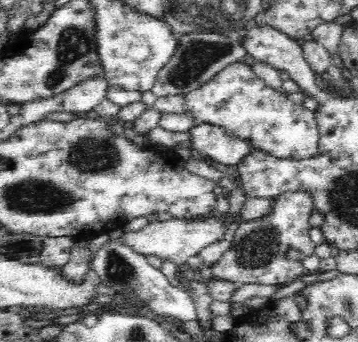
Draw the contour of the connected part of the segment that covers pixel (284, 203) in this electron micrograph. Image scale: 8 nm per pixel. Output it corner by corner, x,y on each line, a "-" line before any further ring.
313,190
284,191
273,197
269,213
263,217
242,220
235,230
232,244
221,258
210,266
213,279
229,281
237,285
289,285
294,279
307,273
302,261
289,259
289,251
297,251
305,257
315,254
316,244
309,235
309,217
315,211

